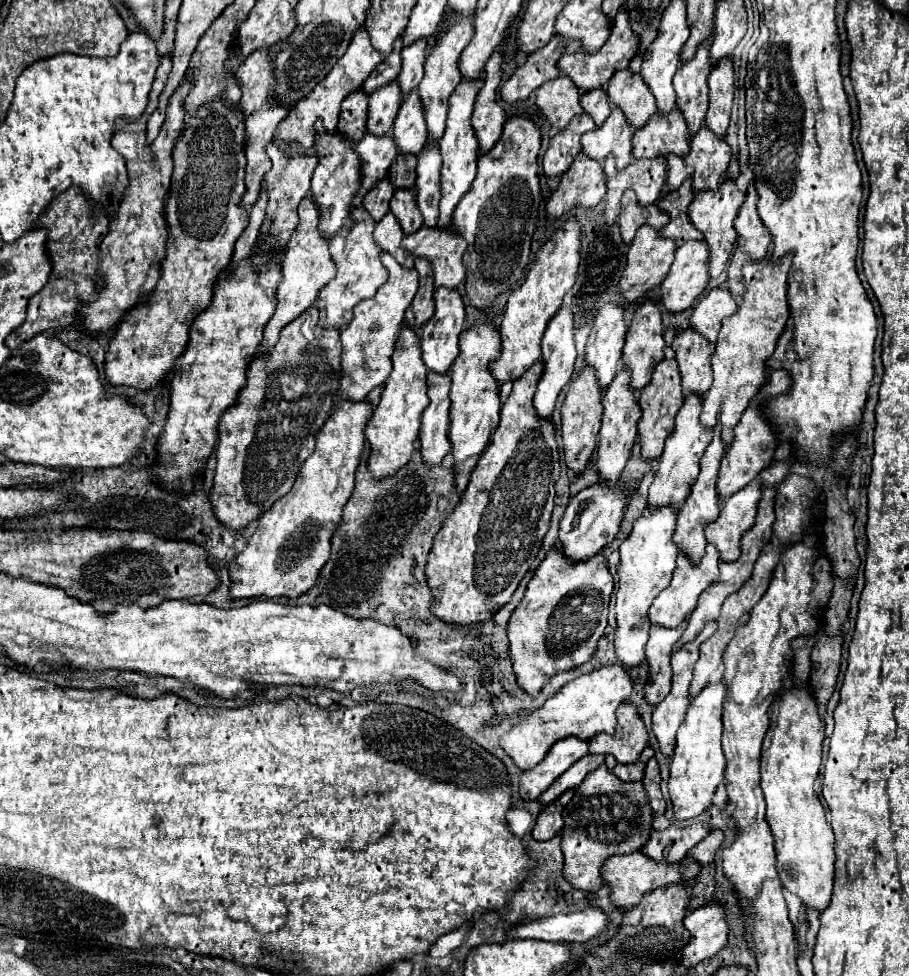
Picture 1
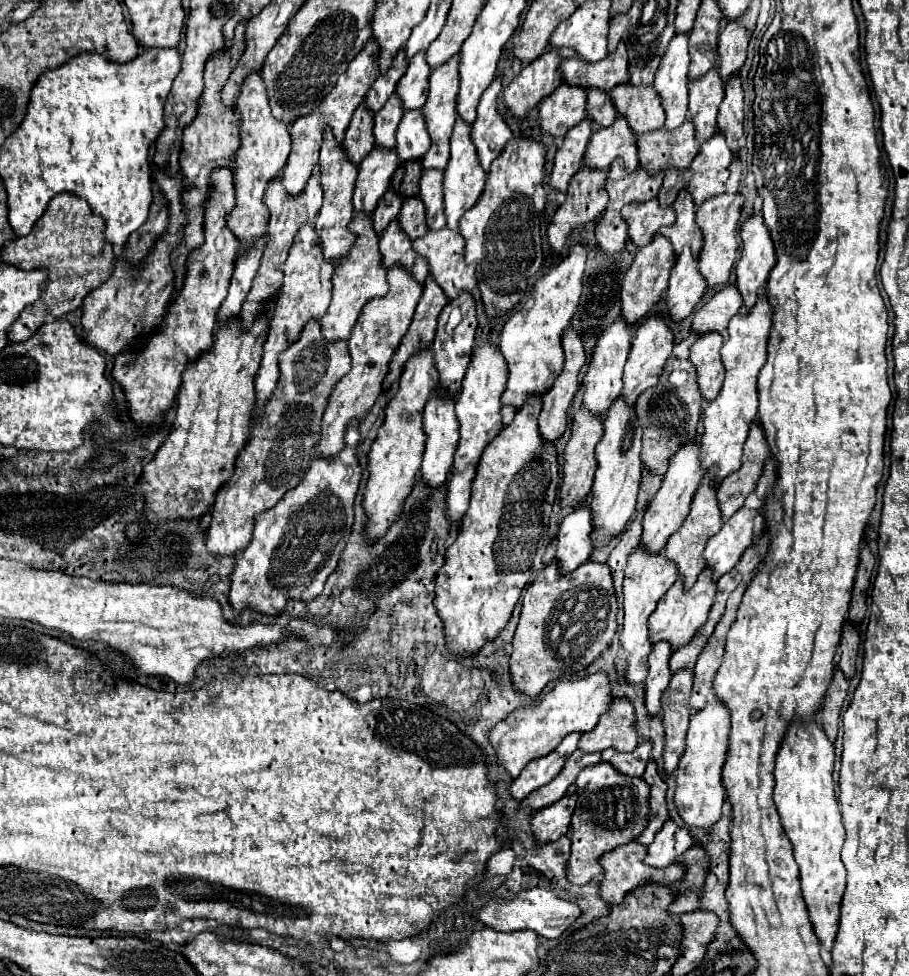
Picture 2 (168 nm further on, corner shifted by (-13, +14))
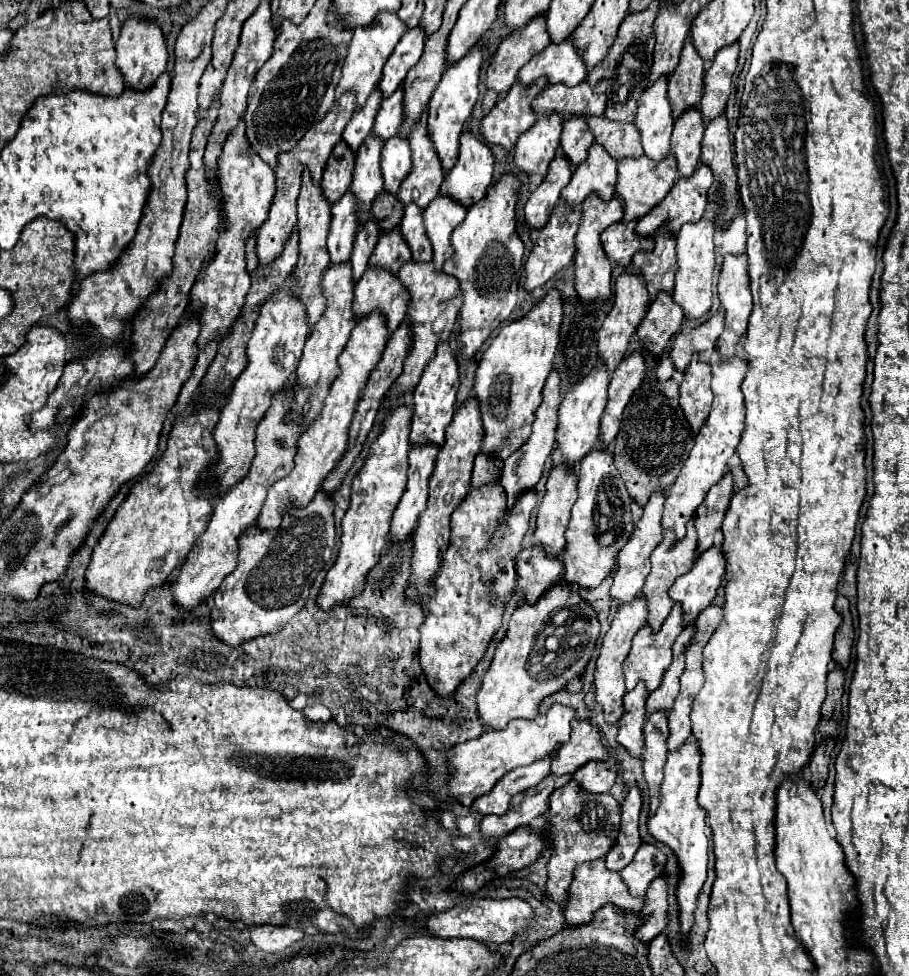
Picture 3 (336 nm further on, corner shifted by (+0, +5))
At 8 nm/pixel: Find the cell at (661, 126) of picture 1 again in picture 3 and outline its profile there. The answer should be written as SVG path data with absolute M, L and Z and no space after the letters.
M668 155L668 159L656 163L648 157L640 157L640 159L622 159L618 163L618 181L616 181L616 195L622 199L622 209L624 209L624 217L622 223L630 223L636 219L642 219L652 207L656 207L666 193L672 189L672 185L678 179L678 169L676 169L676 159L674 155Z

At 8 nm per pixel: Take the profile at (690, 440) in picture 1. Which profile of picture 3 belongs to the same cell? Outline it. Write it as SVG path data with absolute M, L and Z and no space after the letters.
M658 489L654 491L654 495L650 497L650 501L644 507L644 515L642 519L636 523L632 537L628 539L628 543L620 549L618 553L618 571L614 575L614 583L610 587L610 599L618 601L618 605L630 603L632 599L636 599L642 591L642 585L650 573L650 553L652 549L662 541L662 527L660 527L660 519L662 519L662 507L664 507L664 493Z

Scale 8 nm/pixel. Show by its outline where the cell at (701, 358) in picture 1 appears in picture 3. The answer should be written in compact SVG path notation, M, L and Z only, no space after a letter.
M694 355L688 369L684 371L684 381L680 385L680 407L694 433L698 433L704 425L712 405L710 377L710 365L702 363L698 355Z

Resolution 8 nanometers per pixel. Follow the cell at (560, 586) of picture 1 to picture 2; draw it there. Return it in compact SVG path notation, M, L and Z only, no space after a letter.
M553 558L523 596L509 660L515 688L529 696L537 696L551 680L587 668L613 640L617 630L615 616L617 596L607 564L587 560L577 570L561 574L559 562Z

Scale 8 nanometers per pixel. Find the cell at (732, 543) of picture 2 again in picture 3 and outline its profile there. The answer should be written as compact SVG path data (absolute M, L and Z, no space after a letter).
M714 545L698 557L692 571L678 577L676 583L670 587L670 599L682 605L684 627L696 623L698 615L708 605L712 605L716 591L722 585L724 571L726 567L722 557L722 545Z

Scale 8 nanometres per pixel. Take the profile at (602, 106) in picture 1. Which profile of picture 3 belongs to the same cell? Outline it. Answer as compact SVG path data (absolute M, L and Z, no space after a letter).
M572 117L564 121L560 145L564 151L564 157L576 167L580 161L588 157L588 149L594 143L592 131L588 131L584 117Z

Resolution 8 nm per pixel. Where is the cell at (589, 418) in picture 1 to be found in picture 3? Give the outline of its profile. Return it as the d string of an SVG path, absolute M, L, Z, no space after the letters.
M556 465L546 483L546 495L538 507L534 537L546 555L558 557L564 551L564 531L568 527L570 509L576 501L576 471Z

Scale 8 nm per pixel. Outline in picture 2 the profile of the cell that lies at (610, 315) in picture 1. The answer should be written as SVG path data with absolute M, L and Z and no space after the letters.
M617 318L613 322L613 326L607 326L605 332L601 332L591 362L589 362L589 370L583 378L585 384L585 394L581 398L583 406L589 408L593 414L605 414L609 410L609 406L613 404L613 400L621 394L621 378L623 378L623 366L627 362L627 354L631 350L631 328L623 318Z

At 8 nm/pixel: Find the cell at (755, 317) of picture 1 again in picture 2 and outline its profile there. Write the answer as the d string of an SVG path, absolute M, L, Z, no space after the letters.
M767 294L757 298L757 304L747 312L747 314L735 314L729 322L729 340L721 348L721 360L725 366L725 382L719 392L719 396L709 404L703 416L703 434L701 434L701 462L707 472L713 472L715 478L713 482L719 484L721 478L727 474L739 470L741 466L741 454L743 454L743 444L749 434L749 424L757 418L757 374L765 364L767 358L767 340L769 340L769 330L773 324L773 306L767 300Z

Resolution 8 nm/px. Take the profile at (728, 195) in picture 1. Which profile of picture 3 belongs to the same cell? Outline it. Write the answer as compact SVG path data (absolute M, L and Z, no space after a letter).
M700 219L696 223L686 223L676 233L676 283L674 301L682 307L686 317L698 319L706 315L712 307L712 275L714 275L714 221Z

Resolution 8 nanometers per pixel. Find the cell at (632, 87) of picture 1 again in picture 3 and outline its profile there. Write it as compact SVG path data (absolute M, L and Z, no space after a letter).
M592 117L586 119L594 141L602 145L610 157L626 159L626 157L642 157L642 145L640 145L640 133L634 123L618 123L610 121L606 117Z

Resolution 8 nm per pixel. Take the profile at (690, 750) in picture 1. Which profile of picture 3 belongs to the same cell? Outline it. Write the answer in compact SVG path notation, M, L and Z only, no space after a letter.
M686 741L676 753L668 753L668 761L664 765L664 781L660 787L660 805L652 819L648 819L650 835L668 845L680 869L680 879L676 883L676 903L678 903L678 919L680 919L680 939L686 941L690 927L694 925L694 911L698 893L706 881L706 865L708 865L708 837L704 833L706 827L706 811L696 801L700 787L700 751L696 741Z

